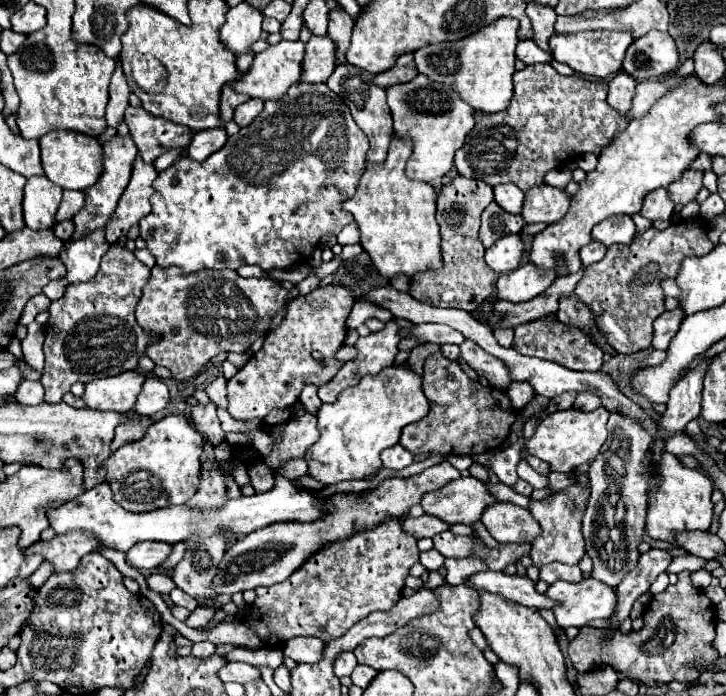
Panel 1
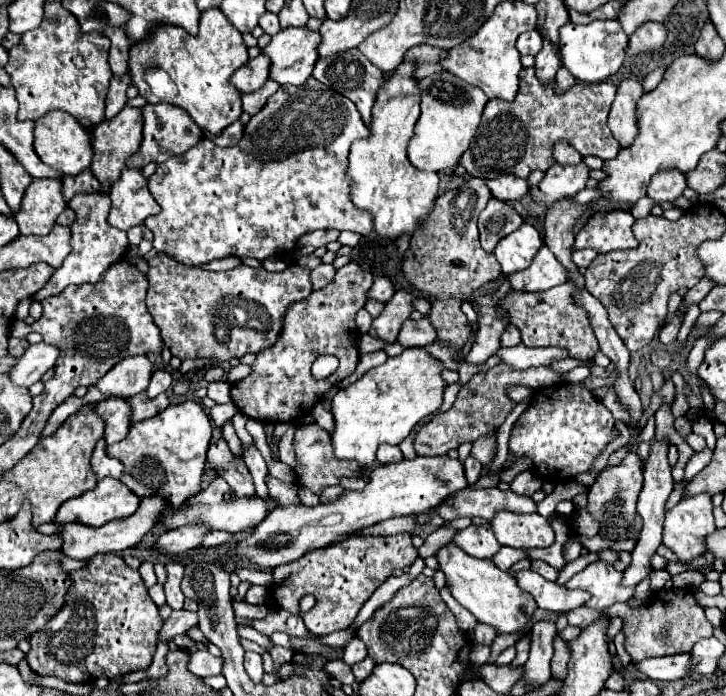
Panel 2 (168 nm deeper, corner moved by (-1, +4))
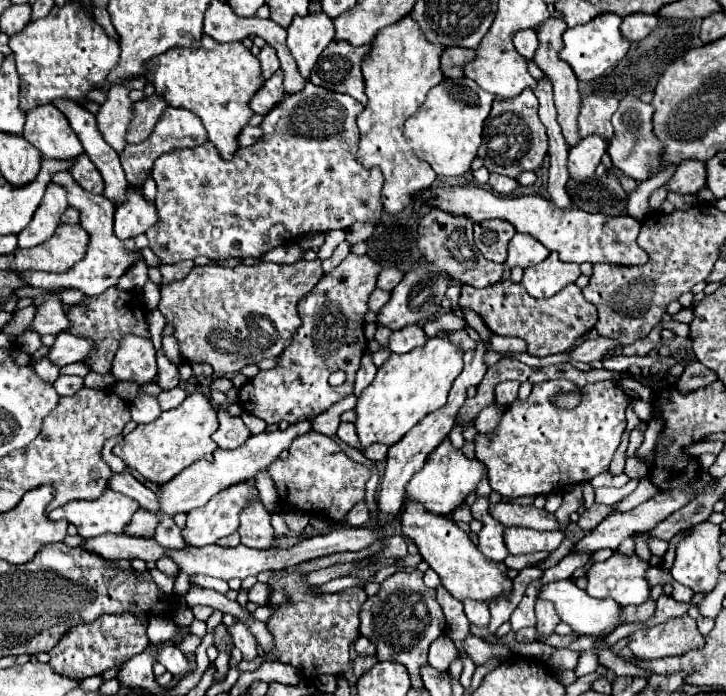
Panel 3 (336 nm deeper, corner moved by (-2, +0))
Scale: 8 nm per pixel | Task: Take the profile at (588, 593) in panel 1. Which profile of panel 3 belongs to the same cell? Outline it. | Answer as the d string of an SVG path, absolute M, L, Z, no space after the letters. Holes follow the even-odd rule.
M614 550L614 554L608 560L594 562L588 570L588 588L586 592L594 598L614 598L620 606L638 606L648 600L650 596L650 584L646 580L646 572L650 568L650 562L642 560L638 554L622 554L620 550Z

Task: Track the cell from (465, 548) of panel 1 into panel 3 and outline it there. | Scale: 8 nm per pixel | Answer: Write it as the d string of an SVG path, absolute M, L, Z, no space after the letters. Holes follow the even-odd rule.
M474 504L484 506L484 528L478 534L478 550L496 562L502 562L508 556L508 548L504 542L504 526L490 516L490 504Z

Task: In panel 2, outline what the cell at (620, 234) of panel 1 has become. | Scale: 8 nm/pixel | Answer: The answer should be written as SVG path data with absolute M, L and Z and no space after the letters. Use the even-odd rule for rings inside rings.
M627 210L609 214L597 214L589 224L575 236L573 248L593 248L597 252L635 248L637 240L631 232L635 218Z

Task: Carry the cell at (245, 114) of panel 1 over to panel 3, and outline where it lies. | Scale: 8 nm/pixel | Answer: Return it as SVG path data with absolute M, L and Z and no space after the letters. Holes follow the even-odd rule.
M276 70L274 76L268 78L268 80L264 82L264 86L252 96L250 108L252 108L256 114L268 114L268 112L284 98L282 78L284 78L284 72L282 72L282 70Z

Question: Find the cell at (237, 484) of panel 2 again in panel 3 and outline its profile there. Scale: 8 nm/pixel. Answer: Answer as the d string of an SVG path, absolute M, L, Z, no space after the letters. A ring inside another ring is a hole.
M252 502L248 504L248 508L244 508L240 516L238 534L242 538L242 544L248 548L268 550L272 546L276 534L270 526L270 514L262 506L262 502Z

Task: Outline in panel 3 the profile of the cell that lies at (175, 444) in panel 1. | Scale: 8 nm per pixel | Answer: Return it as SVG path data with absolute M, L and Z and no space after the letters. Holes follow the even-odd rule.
M194 392L178 408L162 412L150 424L138 424L120 444L114 446L114 454L120 456L128 468L136 468L146 480L166 484L178 472L194 464L196 460L210 460L218 444L210 438L218 430L216 408L208 396Z

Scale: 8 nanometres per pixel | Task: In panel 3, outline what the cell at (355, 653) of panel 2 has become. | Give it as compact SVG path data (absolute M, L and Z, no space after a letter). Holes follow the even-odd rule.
M360 636L360 638L356 640L354 648L356 648L356 652L358 652L360 656L372 656L372 654L376 652L376 646L374 646L368 638L364 638L364 636Z

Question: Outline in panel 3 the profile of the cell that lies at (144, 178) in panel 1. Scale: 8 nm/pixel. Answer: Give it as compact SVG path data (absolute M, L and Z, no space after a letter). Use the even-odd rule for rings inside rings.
M128 188L128 202L120 204L114 214L114 232L118 238L136 238L138 234L144 234L150 226L158 222L158 212L154 204L146 202L144 196L134 192L134 188Z

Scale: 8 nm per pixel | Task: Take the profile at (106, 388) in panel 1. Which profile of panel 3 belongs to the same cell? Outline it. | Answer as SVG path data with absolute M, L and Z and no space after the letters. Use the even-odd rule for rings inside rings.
M126 334L112 362L112 374L116 380L148 384L156 376L156 370L156 350L152 340L136 334Z

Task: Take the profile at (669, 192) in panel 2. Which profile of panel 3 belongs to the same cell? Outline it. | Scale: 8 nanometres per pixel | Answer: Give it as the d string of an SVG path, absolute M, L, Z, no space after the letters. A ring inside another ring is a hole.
M682 160L676 174L666 184L670 192L696 194L706 186L706 162L702 160Z

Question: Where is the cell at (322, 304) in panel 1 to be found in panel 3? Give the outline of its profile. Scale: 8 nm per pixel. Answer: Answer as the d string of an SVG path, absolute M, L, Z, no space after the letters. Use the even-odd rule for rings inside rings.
M350 252L330 274L320 278L310 296L298 304L302 326L298 328L290 348L282 352L280 364L274 370L260 372L240 388L238 402L246 412L262 418L266 424L278 424L280 420L288 420L292 424L302 420L302 416L318 416L352 394L354 376L368 346L364 336L364 314L368 312L368 298L376 288L380 270L382 268L370 256L356 256ZM344 368L348 376L346 382L336 388L330 386L328 376Z

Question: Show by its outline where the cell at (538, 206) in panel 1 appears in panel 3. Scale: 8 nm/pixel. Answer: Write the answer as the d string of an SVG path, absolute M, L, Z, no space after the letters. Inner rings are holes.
M598 134L586 136L578 146L570 148L570 156L568 156L570 178L588 180L590 176L594 176L596 166L600 164L600 158L606 152L606 148L608 148L606 140L602 140L602 136Z

